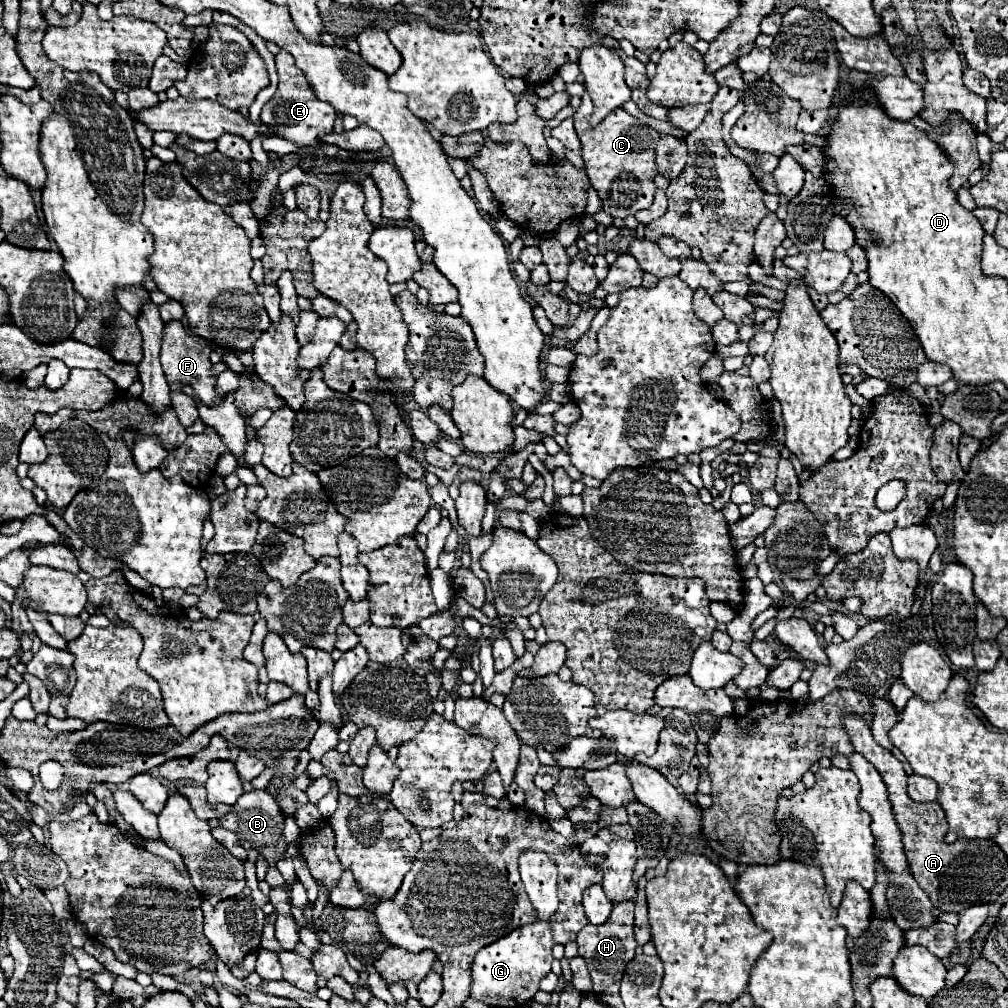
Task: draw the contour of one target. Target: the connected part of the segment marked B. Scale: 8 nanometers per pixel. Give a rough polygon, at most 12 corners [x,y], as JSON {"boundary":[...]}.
{"boundary":[[263,789],[221,819],[273,867],[287,851],[285,815]]}

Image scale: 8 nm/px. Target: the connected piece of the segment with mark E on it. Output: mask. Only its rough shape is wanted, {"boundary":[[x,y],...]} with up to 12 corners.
{"boundary":[[291,53],[275,55],[279,87],[261,121],[279,137],[321,149],[337,111],[317,99]]}

